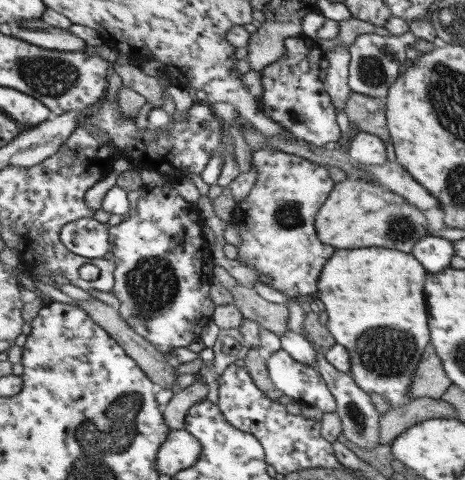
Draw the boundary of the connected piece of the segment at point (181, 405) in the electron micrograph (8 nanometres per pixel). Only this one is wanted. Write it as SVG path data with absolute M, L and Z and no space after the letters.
M196 378L190 387L174 393L162 411L170 429L184 429L184 426L186 426L186 416L188 416L190 408L194 404L202 402L208 394L210 394L208 382L196 380Z

